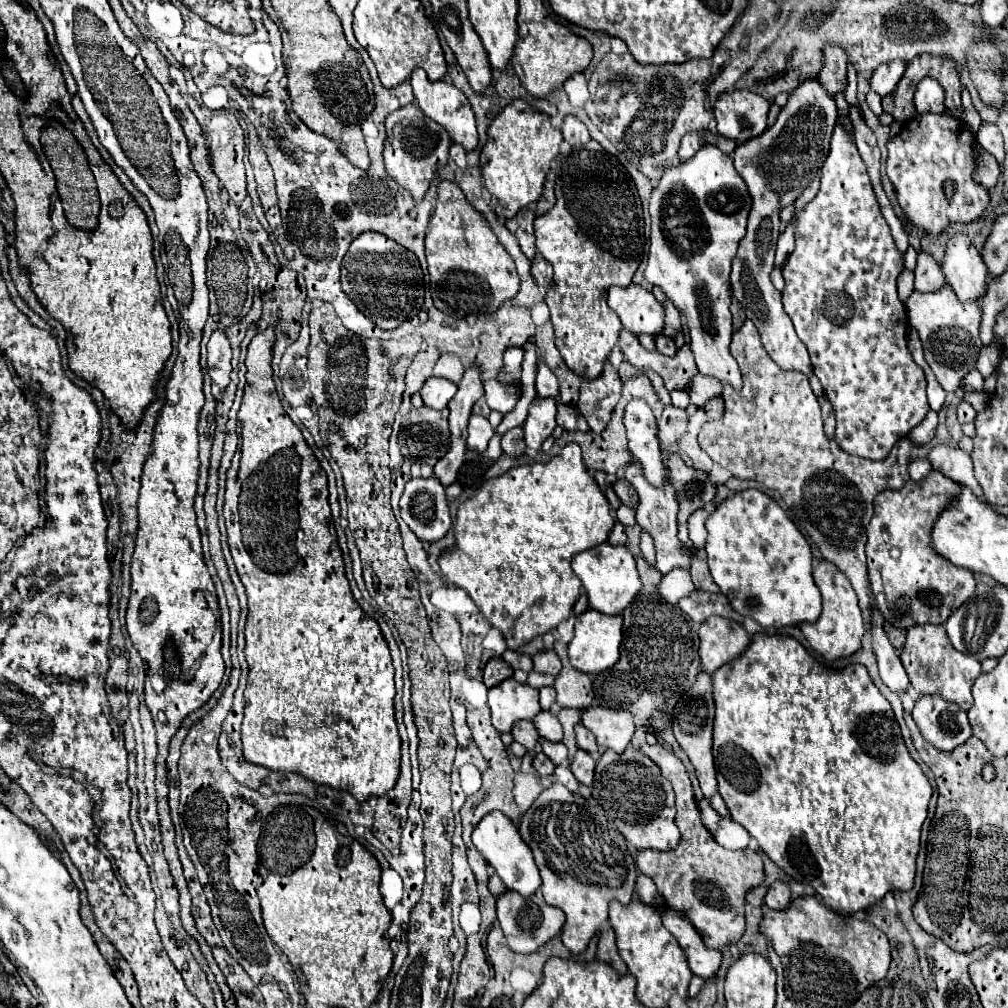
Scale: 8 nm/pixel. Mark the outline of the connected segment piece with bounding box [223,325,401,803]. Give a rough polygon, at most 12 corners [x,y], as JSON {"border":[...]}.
{"border":[[247,353],[223,517],[243,753],[357,801],[401,767],[327,475]]}

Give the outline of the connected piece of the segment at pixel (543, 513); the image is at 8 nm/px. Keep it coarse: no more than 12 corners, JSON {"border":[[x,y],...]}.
{"border":[[575,443],[489,479],[439,557],[509,649],[615,519]]}

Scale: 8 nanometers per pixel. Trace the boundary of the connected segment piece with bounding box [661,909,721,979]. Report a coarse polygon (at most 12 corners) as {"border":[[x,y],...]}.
{"border":[[661,911],[693,975],[715,977],[721,953],[703,943],[683,913]]}

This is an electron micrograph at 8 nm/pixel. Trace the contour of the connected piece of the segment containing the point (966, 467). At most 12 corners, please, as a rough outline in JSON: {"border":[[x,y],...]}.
{"border":[[933,445],[929,463],[993,507],[973,479],[969,453]]}

